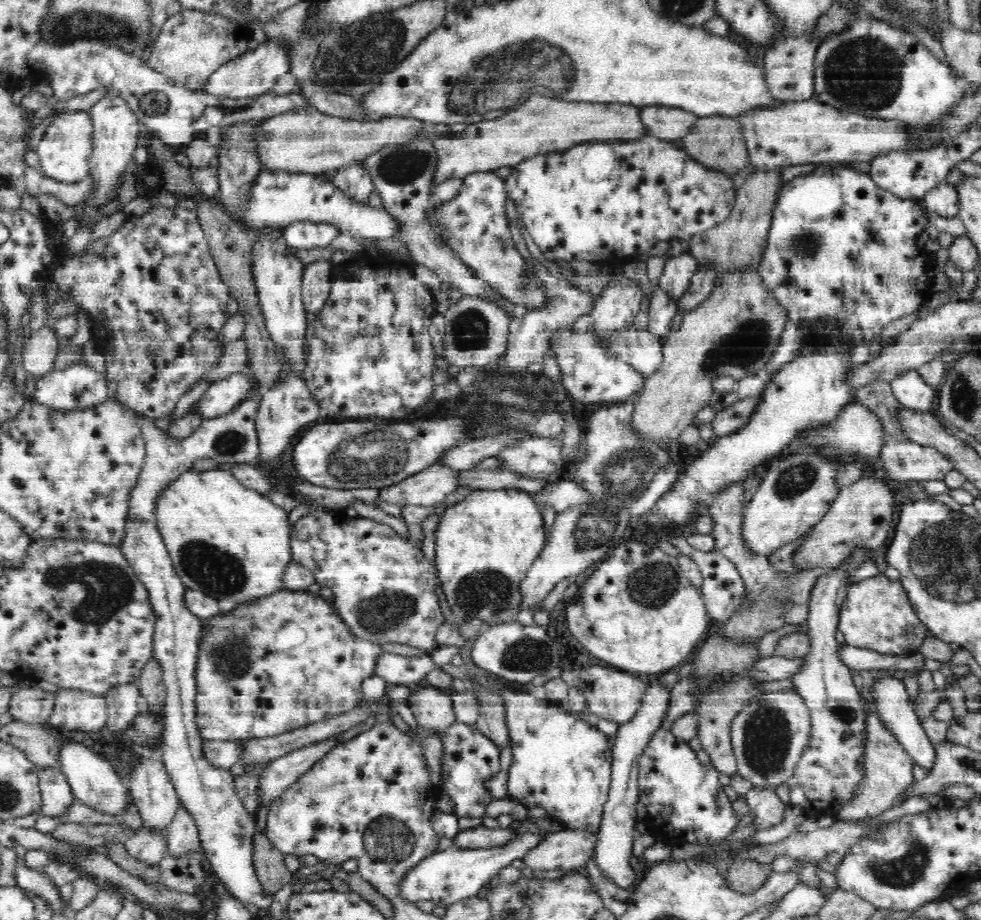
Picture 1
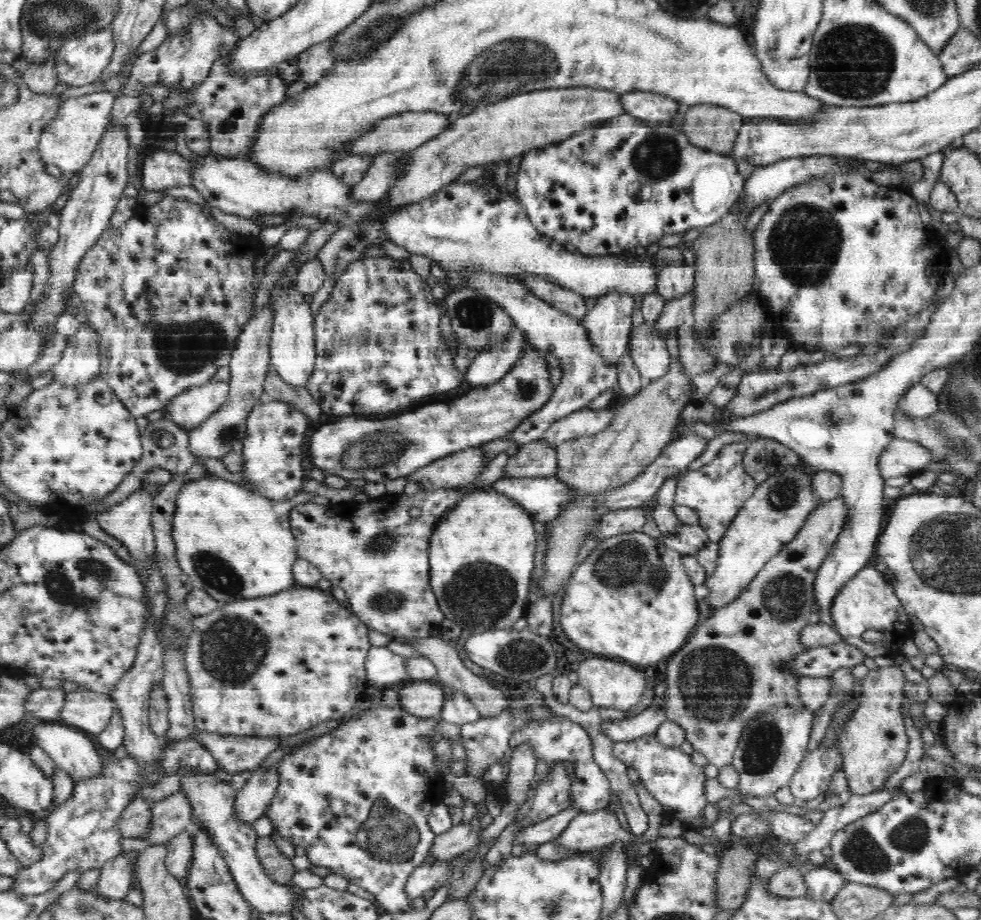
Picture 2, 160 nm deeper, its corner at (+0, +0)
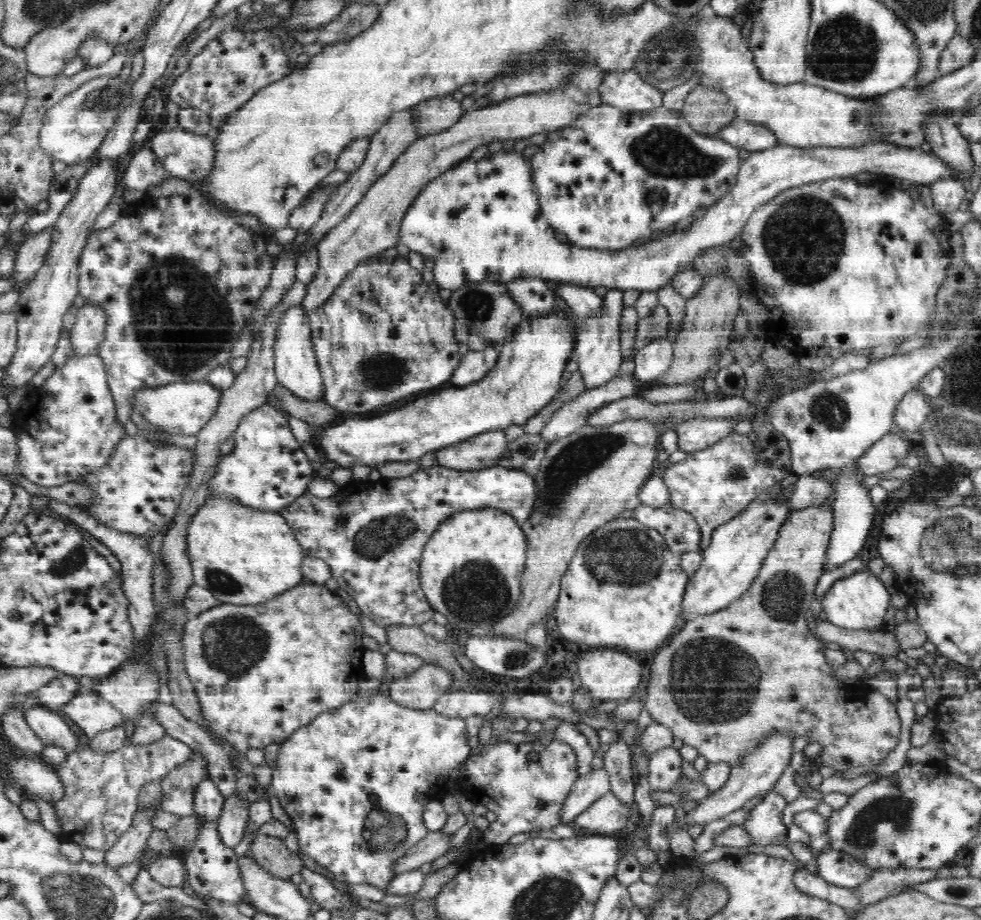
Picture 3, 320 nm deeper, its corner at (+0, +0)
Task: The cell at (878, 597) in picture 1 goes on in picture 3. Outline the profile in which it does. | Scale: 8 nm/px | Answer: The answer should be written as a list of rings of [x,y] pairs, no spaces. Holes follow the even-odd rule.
[[[868,568],[837,580],[824,594],[820,604],[828,614],[828,621],[847,631],[888,632],[884,624],[884,612],[890,604],[886,586]]]

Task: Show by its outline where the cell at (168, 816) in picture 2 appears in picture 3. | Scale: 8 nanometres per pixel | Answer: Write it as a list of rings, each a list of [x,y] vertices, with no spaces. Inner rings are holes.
[[[197,750],[195,758],[176,771],[170,772],[161,781],[163,795],[160,798],[160,810],[185,817],[194,814],[194,791],[202,780],[209,779],[207,761]]]

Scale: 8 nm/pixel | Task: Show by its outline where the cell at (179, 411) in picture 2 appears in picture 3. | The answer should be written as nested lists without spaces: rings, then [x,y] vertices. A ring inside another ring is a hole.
[[[205,380],[170,383],[168,386],[146,388],[136,394],[136,407],[142,418],[157,430],[168,434],[195,435],[214,416],[220,402],[222,389]]]

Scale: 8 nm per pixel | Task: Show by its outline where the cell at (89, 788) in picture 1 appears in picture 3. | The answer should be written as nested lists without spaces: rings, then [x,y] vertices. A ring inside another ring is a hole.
[[[38,704],[26,710],[25,719],[28,726],[42,740],[42,744],[64,747],[67,754],[82,752],[82,749],[78,748],[76,734],[62,715],[59,716],[55,711]]]

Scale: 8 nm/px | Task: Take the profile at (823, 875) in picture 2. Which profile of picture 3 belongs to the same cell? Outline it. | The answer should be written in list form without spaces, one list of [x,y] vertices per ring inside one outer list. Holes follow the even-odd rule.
[[[830,846],[817,850],[818,876],[826,882],[844,888],[857,887],[873,874],[867,866],[851,860],[847,854],[831,850]]]

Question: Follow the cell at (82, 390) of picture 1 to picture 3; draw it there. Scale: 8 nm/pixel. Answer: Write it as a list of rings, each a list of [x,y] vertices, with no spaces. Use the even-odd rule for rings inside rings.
[[[87,302],[79,308],[76,322],[70,331],[74,355],[99,354],[105,326],[106,314],[103,314],[102,307],[90,306],[90,303]]]

